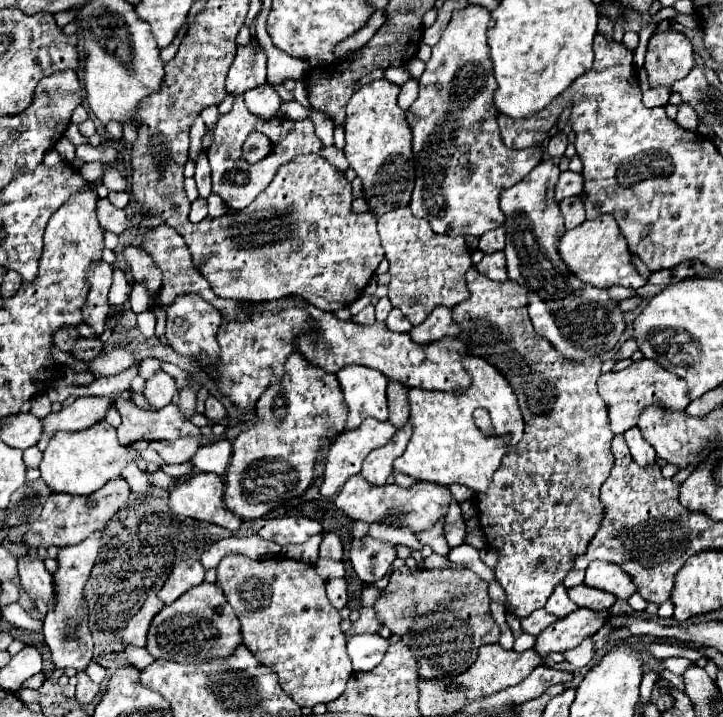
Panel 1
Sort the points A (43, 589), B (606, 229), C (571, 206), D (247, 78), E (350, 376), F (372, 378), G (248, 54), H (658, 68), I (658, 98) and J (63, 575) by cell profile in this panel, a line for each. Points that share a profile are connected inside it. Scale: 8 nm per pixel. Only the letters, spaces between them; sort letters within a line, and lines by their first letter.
A
B
C
D G
E F
H
I
J

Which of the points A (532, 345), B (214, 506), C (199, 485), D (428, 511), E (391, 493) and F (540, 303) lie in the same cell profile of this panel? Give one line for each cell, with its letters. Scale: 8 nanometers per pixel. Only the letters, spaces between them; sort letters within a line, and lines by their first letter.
A
B C
D E
F

